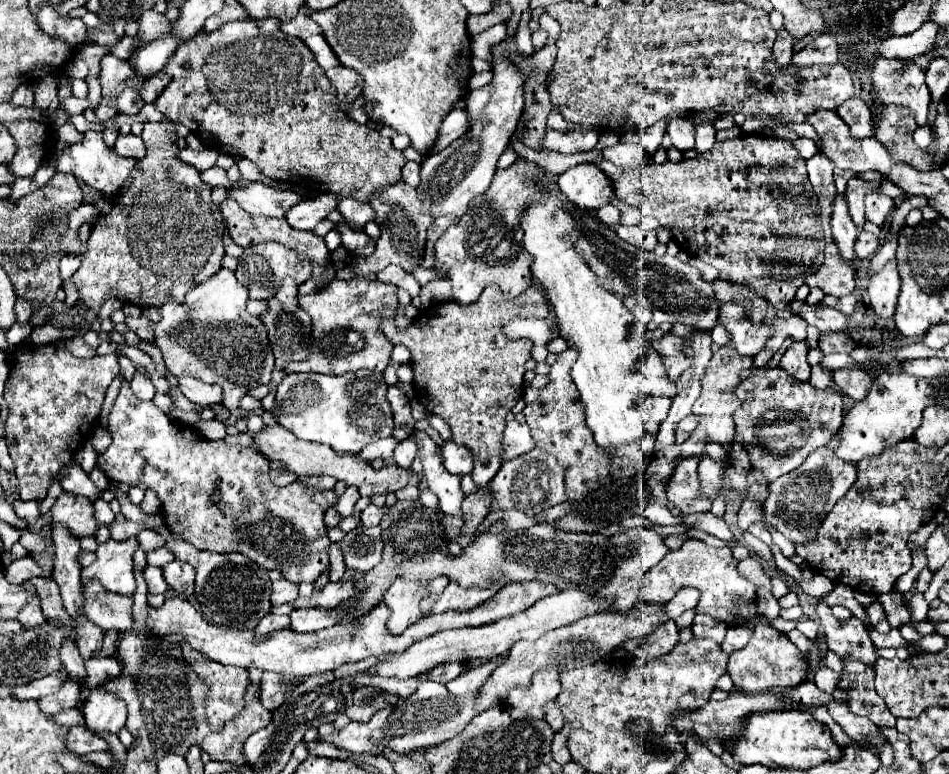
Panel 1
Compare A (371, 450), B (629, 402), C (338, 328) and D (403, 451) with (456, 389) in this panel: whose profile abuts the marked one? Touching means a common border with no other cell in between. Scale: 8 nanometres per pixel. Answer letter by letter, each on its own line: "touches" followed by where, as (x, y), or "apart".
A: apart
B: touches (544, 291)
C: touches (380, 332)
D: apart

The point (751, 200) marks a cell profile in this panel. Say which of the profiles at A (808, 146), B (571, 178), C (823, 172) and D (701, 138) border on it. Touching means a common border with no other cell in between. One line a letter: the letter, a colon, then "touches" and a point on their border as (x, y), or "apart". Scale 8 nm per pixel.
A: touches (798, 151)
B: touches (606, 177)
C: touches (806, 171)
D: touches (708, 150)

